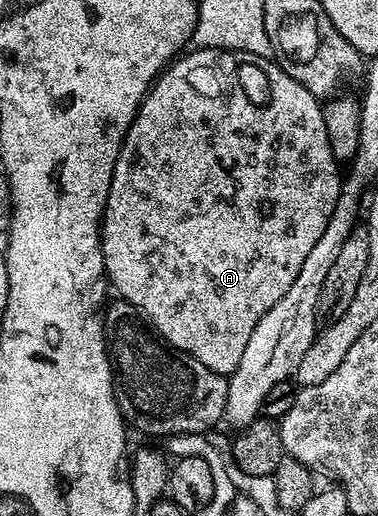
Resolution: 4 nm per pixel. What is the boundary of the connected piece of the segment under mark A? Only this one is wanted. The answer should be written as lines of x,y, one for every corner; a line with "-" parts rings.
222,48
189,51
189,55
181,54
160,71
136,110
136,116
122,141
118,161
114,165
108,206
104,209
102,220
100,248
104,254
104,274
111,290
113,287
125,304
128,302
134,310
141,311
136,313
147,320
151,330
164,342
179,351
190,353
190,357
202,361
206,369
227,377
234,369
238,369
242,353
250,342
250,333
254,333
254,325
258,325
267,311
282,301
286,289
294,285
294,277
298,277
302,261
306,261
310,249
314,249
318,237
322,237
322,232
326,230
338,201
342,171
336,168
339,167
338,161
332,152
321,100
312,95
310,89
298,85
298,81
294,81
294,77
290,77
282,68
269,66
268,83
272,86
272,92
268,95
268,104
259,107
240,84
240,70
254,63
252,54
246,51
225,51

